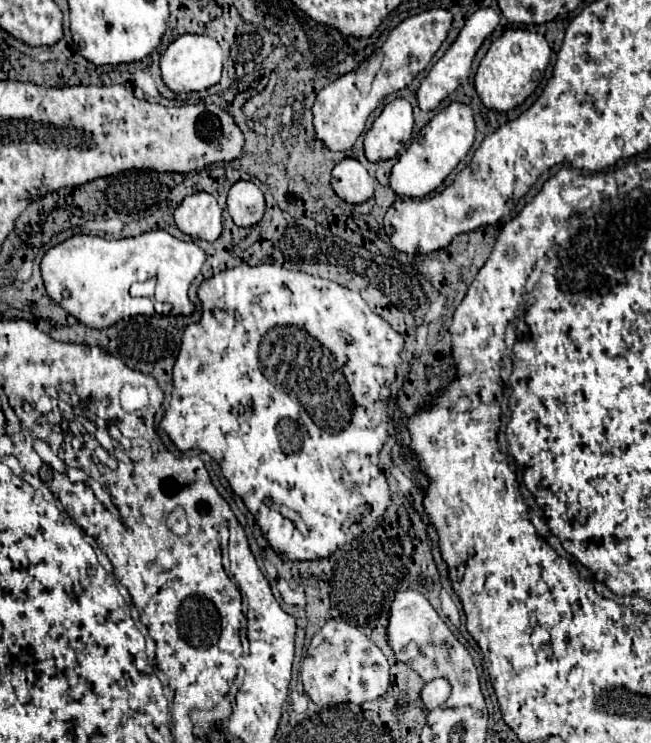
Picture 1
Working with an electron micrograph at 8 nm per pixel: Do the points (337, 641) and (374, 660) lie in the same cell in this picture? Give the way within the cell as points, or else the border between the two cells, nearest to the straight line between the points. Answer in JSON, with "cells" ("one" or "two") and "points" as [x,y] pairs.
{"cells":"one","points":[[350,635],[358,645],[360,655]]}

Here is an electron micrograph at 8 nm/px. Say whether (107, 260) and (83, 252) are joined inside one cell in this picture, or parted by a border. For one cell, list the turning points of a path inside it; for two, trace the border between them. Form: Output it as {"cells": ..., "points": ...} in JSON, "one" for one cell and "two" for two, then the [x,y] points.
{"cells":"one","points":[[95,263]]}

